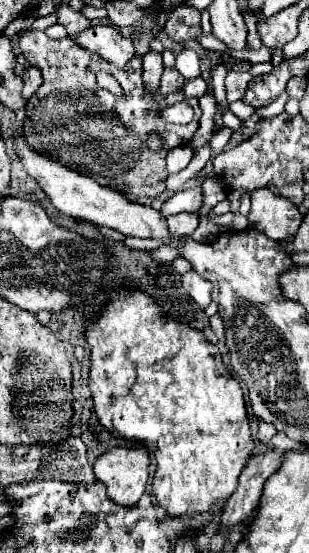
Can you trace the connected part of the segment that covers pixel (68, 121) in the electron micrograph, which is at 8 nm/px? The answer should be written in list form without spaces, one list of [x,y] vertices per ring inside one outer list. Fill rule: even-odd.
[[[28,32],[20,40],[22,54],[26,56],[28,64],[38,66],[42,70],[42,86],[32,94],[32,98],[26,104],[26,120],[24,120],[24,138],[26,142],[40,154],[44,154],[50,160],[58,160],[60,164],[68,166],[70,170],[76,170],[80,174],[88,174],[94,178],[98,184],[120,190],[126,196],[160,196],[166,190],[166,160],[164,154],[156,156],[150,154],[148,148],[148,134],[156,132],[162,136],[162,150],[172,150],[174,146],[186,146],[194,132],[198,130],[198,118],[200,118],[200,108],[196,110],[196,116],[190,124],[178,126],[178,124],[168,124],[162,120],[158,114],[166,108],[172,106],[174,102],[186,102],[188,98],[184,96],[182,90],[172,92],[168,96],[162,96],[160,92],[146,92],[144,82],[142,82],[142,72],[144,70],[124,70],[124,96],[112,96],[108,90],[98,88],[94,72],[96,68],[96,58],[92,52],[76,46],[70,38],[64,40],[52,40],[44,32]],[[84,136],[86,138],[98,138],[100,148],[84,148]]]

